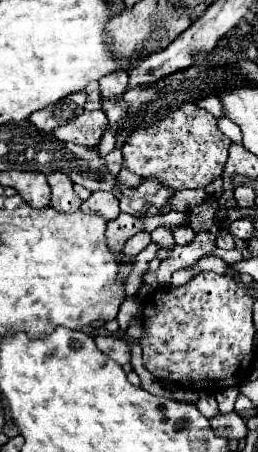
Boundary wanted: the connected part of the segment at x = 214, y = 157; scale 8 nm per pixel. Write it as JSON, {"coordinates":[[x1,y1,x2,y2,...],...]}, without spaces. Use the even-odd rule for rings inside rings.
{"coordinates":[[183,104,183,108,177,108,177,112,171,112,165,120,157,120,157,124,149,124,149,128,137,128,123,146,123,160,133,174,143,178,157,176,173,190,205,188,221,176,229,146,231,140,219,132,217,118,211,112,195,104]]}

